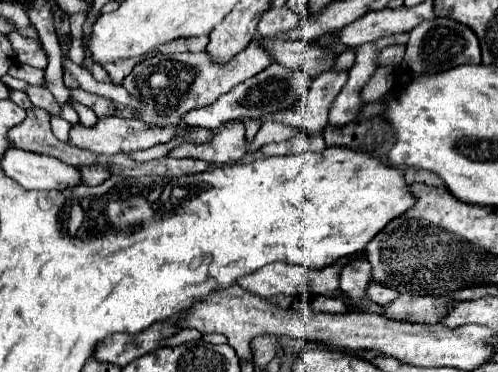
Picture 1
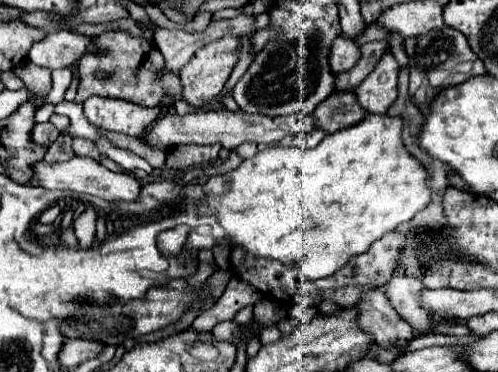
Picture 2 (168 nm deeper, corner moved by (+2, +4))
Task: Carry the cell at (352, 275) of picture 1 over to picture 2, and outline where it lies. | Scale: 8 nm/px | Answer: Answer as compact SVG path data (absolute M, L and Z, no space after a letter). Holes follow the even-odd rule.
M380 288L366 290L356 310L360 310L360 324L384 348L404 348L406 342L414 336L410 324L398 316Z

